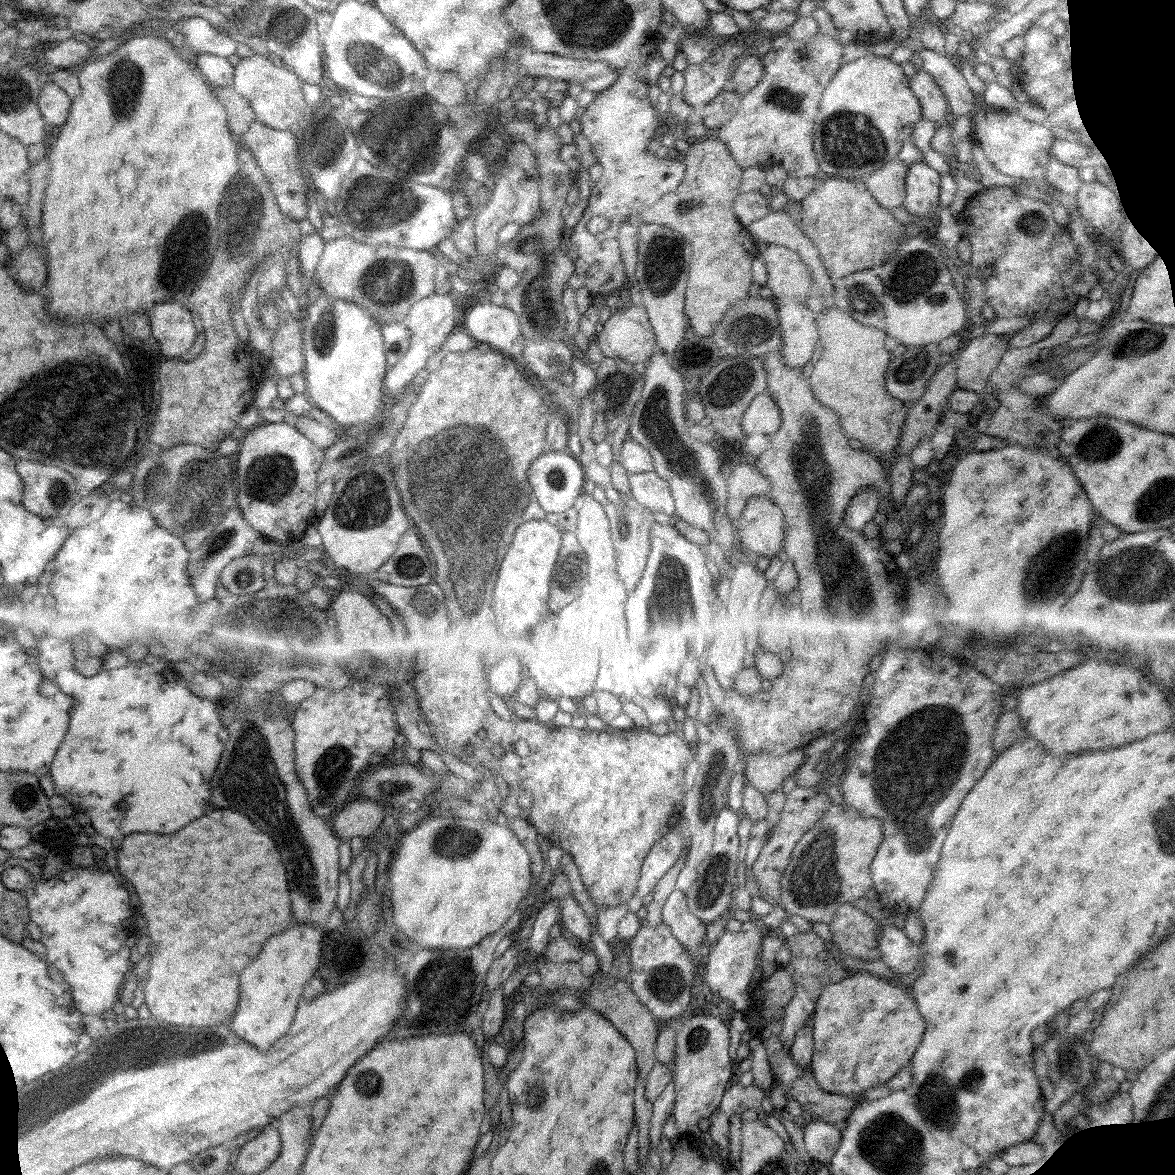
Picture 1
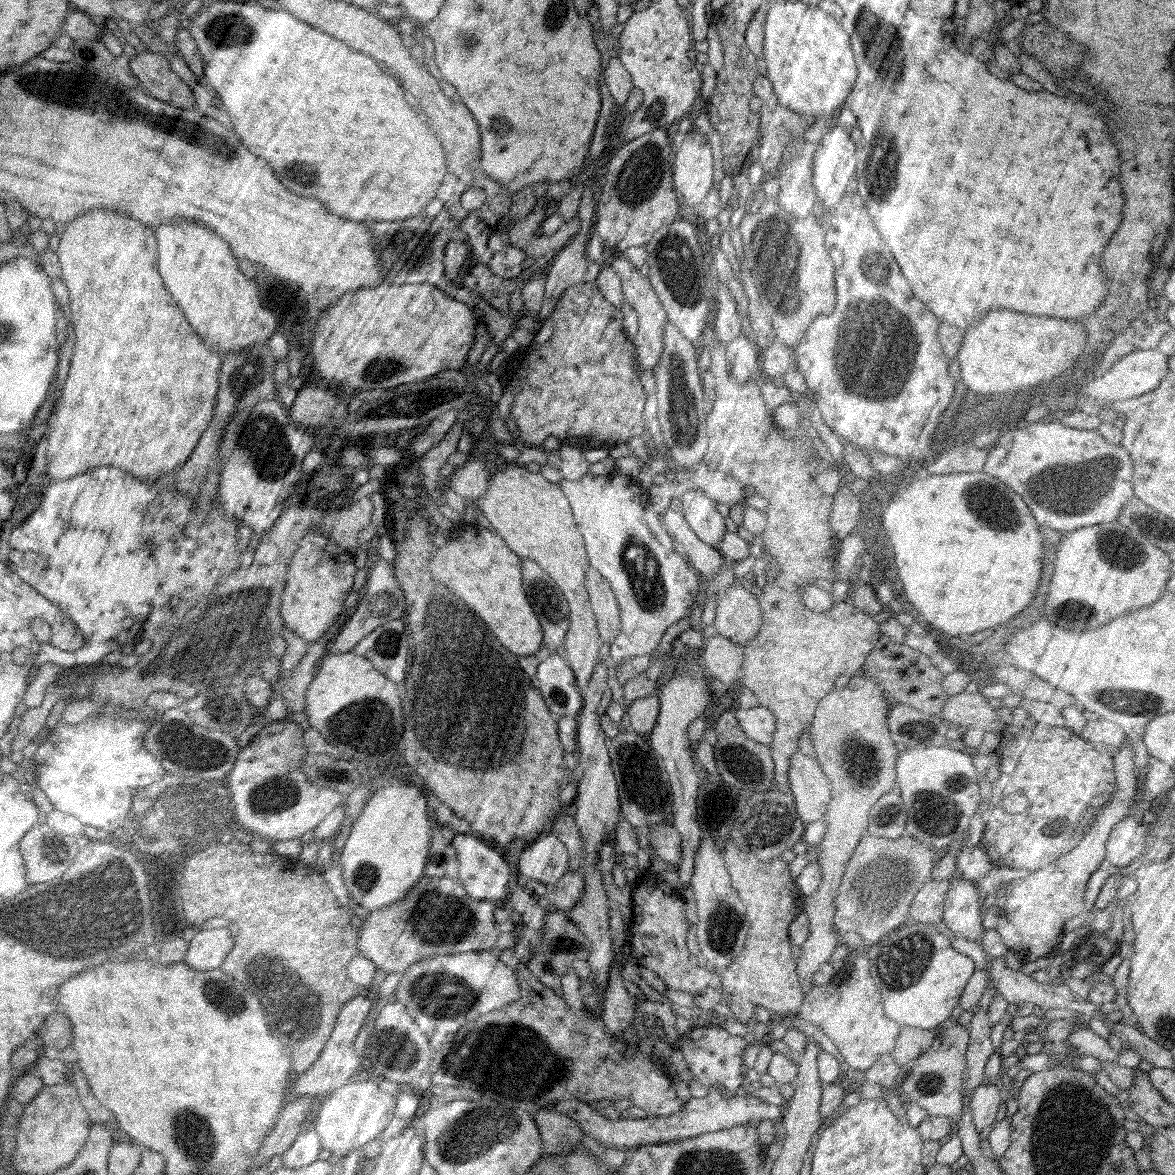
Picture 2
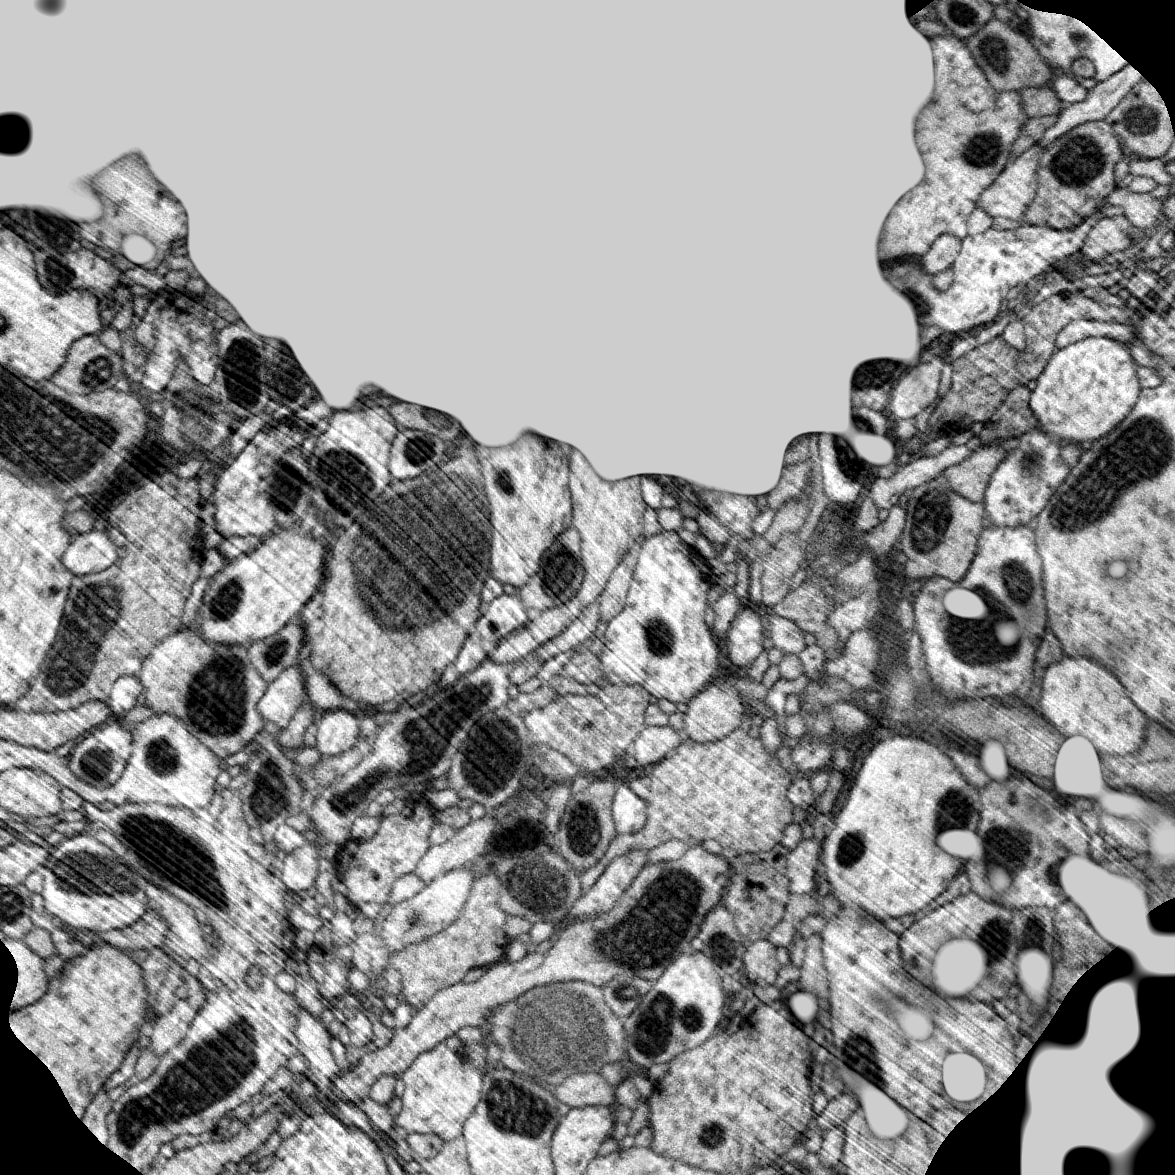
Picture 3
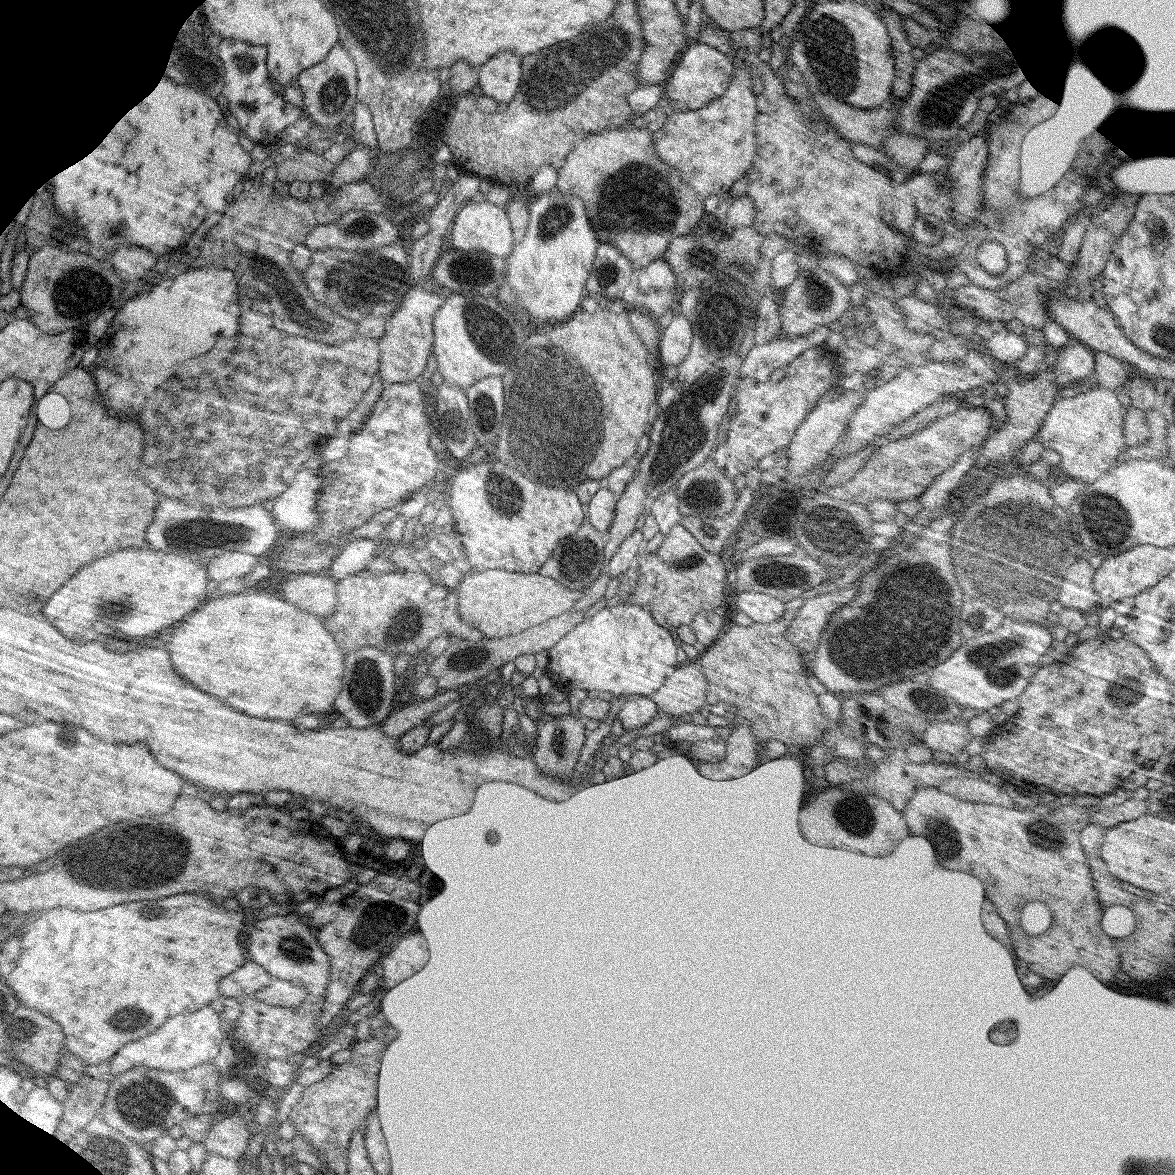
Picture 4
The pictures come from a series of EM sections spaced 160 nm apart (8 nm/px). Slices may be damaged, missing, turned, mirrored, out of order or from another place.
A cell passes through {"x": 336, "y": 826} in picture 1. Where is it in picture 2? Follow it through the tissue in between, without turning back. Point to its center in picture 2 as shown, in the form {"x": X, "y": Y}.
{"x": 311, "y": 406}

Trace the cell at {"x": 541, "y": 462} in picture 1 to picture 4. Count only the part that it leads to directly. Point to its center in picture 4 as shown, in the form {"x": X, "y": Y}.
{"x": 601, "y": 511}

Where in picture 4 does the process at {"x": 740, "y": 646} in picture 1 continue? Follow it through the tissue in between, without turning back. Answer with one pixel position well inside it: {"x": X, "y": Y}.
{"x": 635, "y": 713}

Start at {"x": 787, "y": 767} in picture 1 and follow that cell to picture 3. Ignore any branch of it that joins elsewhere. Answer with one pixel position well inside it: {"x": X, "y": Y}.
{"x": 880, "y": 539}

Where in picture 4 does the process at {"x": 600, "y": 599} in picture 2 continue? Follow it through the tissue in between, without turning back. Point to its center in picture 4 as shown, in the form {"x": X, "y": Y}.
{"x": 461, "y": 663}

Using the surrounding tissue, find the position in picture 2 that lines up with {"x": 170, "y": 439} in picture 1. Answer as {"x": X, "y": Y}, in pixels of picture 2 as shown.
{"x": 179, "y": 869}

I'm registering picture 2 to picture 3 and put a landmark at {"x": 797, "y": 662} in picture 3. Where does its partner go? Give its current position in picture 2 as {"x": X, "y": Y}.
{"x": 754, "y": 509}

